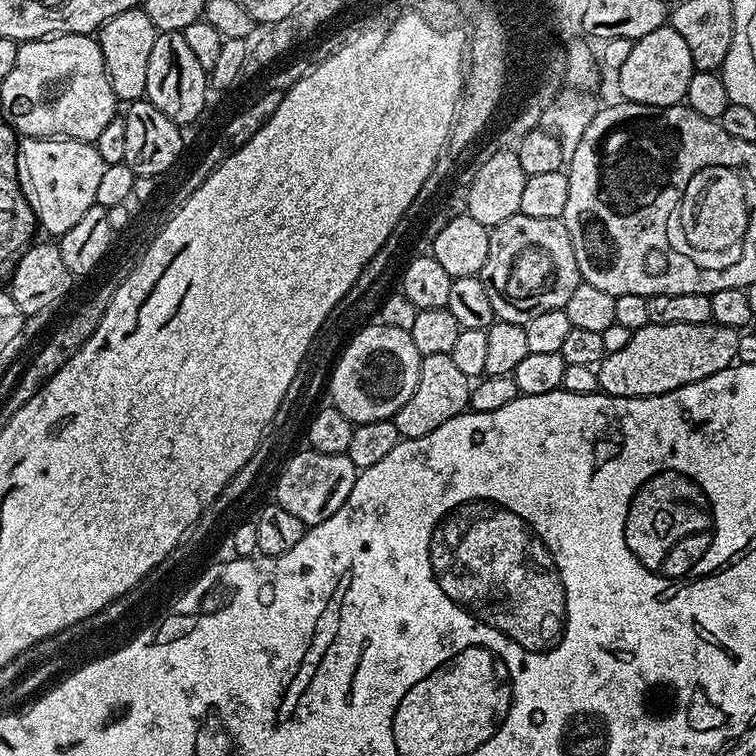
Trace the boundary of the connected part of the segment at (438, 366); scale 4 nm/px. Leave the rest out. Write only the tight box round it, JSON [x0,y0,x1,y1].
[394,354,472,440]

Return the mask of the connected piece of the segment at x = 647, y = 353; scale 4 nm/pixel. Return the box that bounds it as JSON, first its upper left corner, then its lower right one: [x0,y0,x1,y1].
[598,324,741,396]

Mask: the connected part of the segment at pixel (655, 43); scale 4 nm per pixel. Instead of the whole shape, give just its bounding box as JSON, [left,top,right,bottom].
[618,26,693,108]

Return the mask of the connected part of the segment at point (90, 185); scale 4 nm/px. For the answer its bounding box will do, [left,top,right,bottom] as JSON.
[16,136,104,238]

